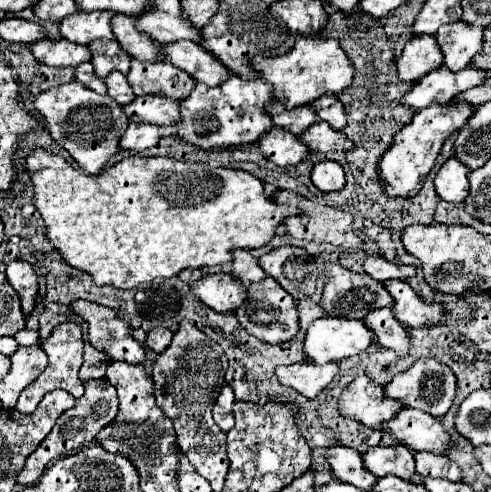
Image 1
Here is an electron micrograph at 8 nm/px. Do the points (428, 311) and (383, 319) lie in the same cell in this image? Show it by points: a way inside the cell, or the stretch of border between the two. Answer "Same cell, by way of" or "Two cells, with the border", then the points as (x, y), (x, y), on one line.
Two cells, with the border (392, 307), (394, 317), (397, 318), (397, 320), (401, 322), (403, 326), (406, 326), (408, 329)

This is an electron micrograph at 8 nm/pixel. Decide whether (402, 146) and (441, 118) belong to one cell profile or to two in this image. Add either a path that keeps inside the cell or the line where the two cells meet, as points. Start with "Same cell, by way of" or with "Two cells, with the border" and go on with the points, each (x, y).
Same cell, by way of (403, 146), (410, 137), (428, 128)

